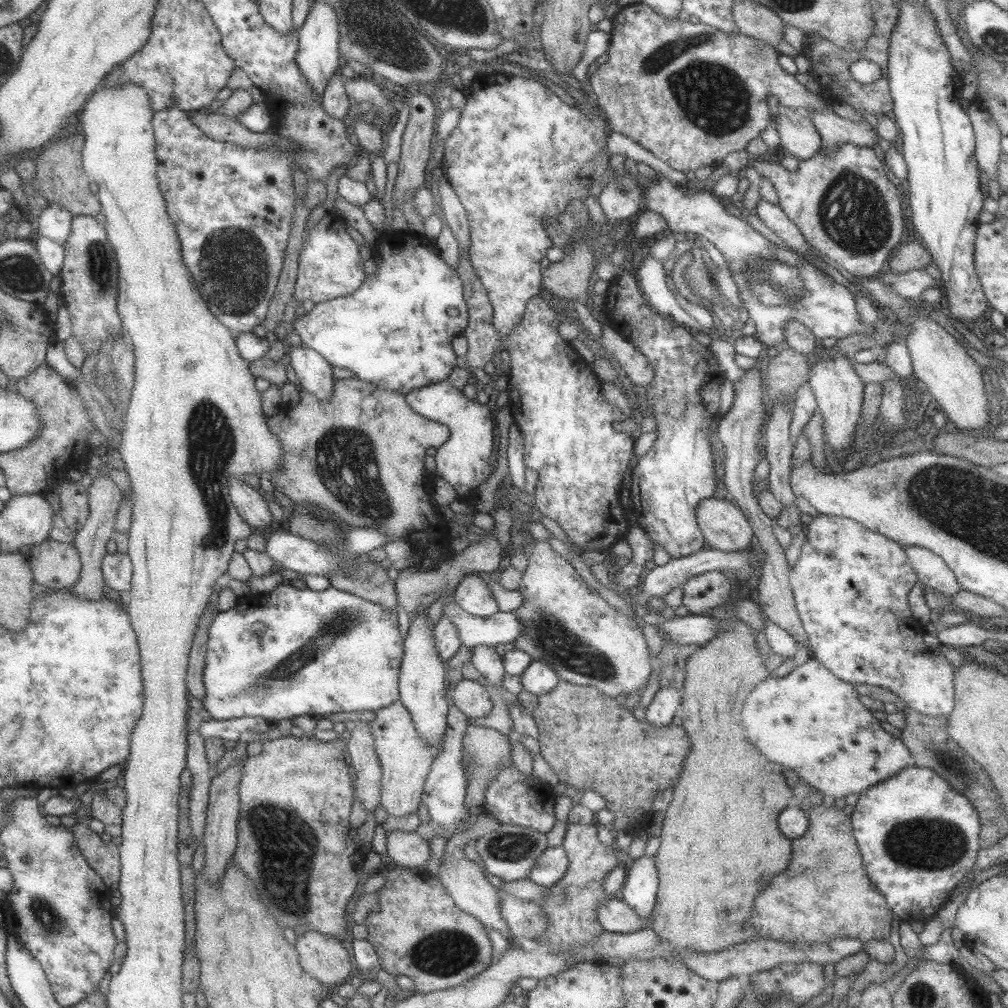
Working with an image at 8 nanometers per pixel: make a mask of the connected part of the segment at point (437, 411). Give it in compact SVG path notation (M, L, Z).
M447 378L427 384L423 388L415 388L404 394L404 399L413 412L445 425L450 432L449 438L436 448L434 475L449 483L461 502L478 503L476 488L494 469L489 464L493 448L493 420L491 418L494 412L492 407L489 404L483 405L476 400L466 398L461 390L451 386Z

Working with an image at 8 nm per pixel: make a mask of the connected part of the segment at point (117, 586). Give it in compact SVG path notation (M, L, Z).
M118 551L106 552L103 555L100 569L104 584L125 597L132 577L132 564L127 554Z

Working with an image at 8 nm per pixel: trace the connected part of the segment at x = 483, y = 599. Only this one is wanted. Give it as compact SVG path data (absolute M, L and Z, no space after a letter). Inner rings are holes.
M483 572L463 574L454 588L452 600L465 612L476 617L487 617L498 611L496 600L483 582Z

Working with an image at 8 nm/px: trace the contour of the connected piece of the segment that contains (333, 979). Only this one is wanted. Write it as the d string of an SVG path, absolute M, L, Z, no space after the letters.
M309 930L295 937L293 944L304 972L321 984L337 987L351 970L349 952L339 939Z

